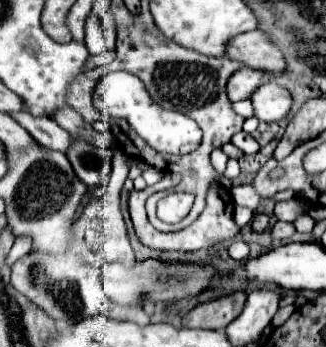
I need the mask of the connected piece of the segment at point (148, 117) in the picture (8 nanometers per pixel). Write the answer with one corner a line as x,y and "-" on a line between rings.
117,71
117,73
109,73
109,77
103,77
103,81
105,81
103,105
107,105
107,113
113,117
127,119
131,123
131,127
153,149
163,151
163,153
189,153
199,147
199,125
183,113
161,109
147,95
147,91
143,89
143,83
135,75
129,75
125,71

